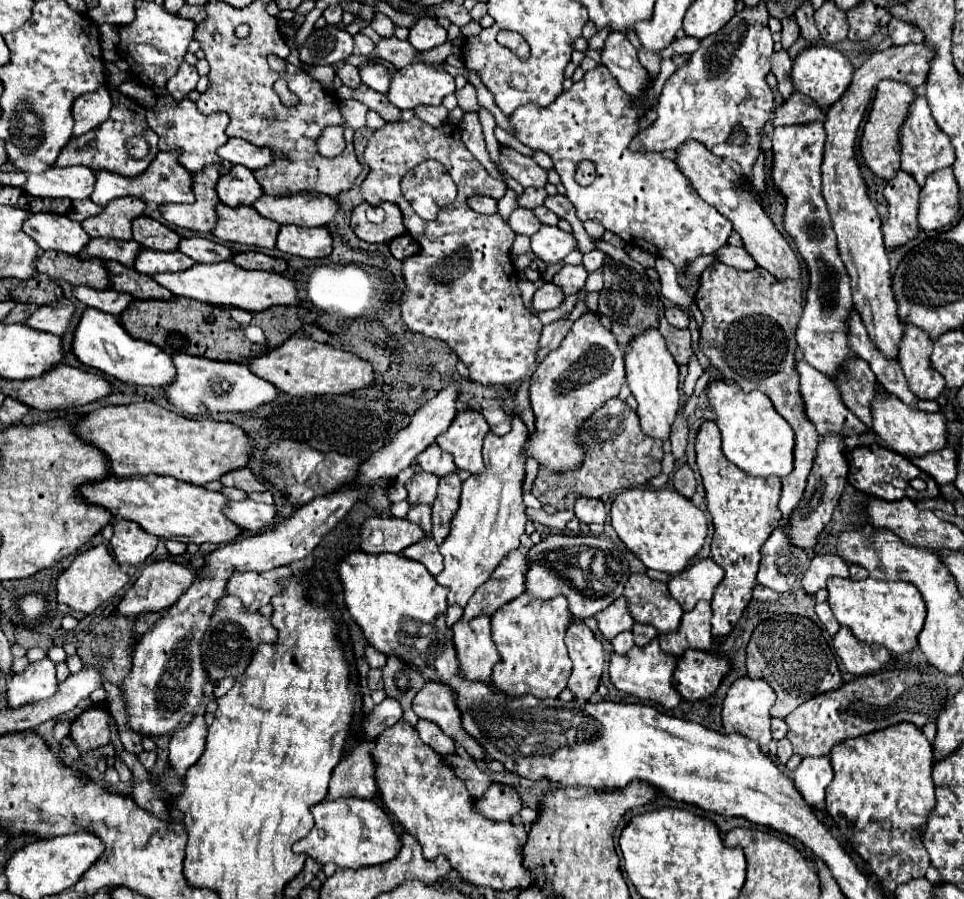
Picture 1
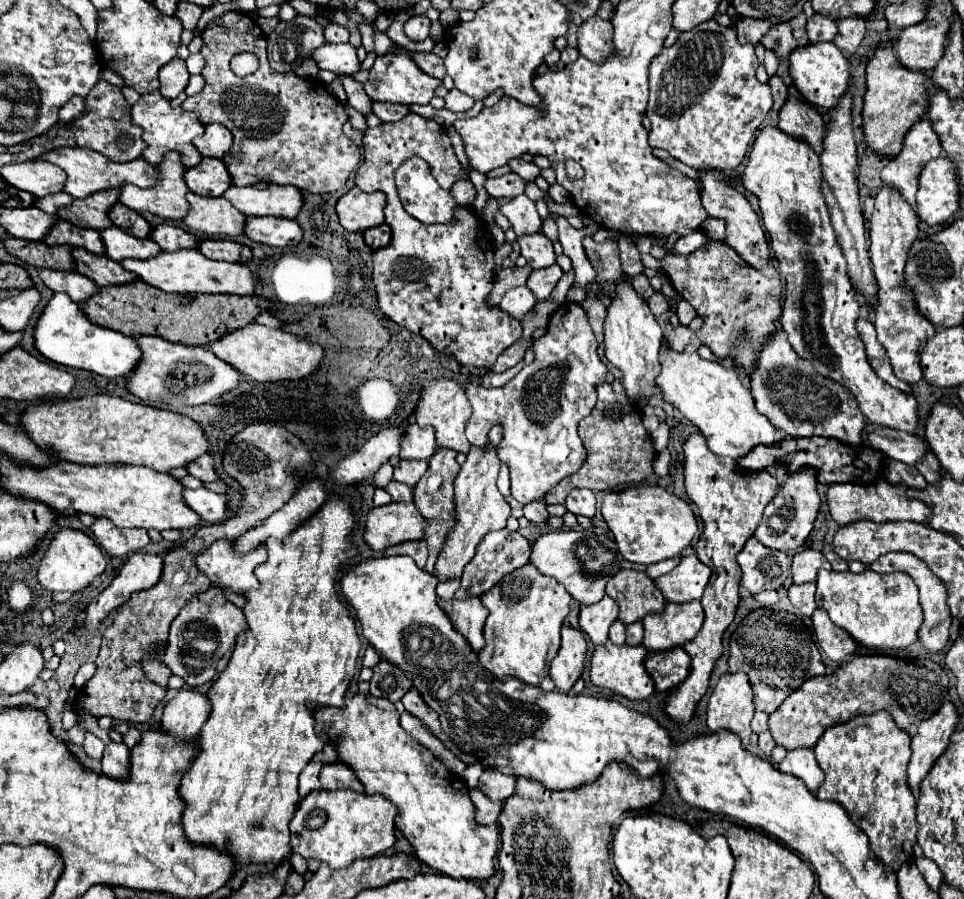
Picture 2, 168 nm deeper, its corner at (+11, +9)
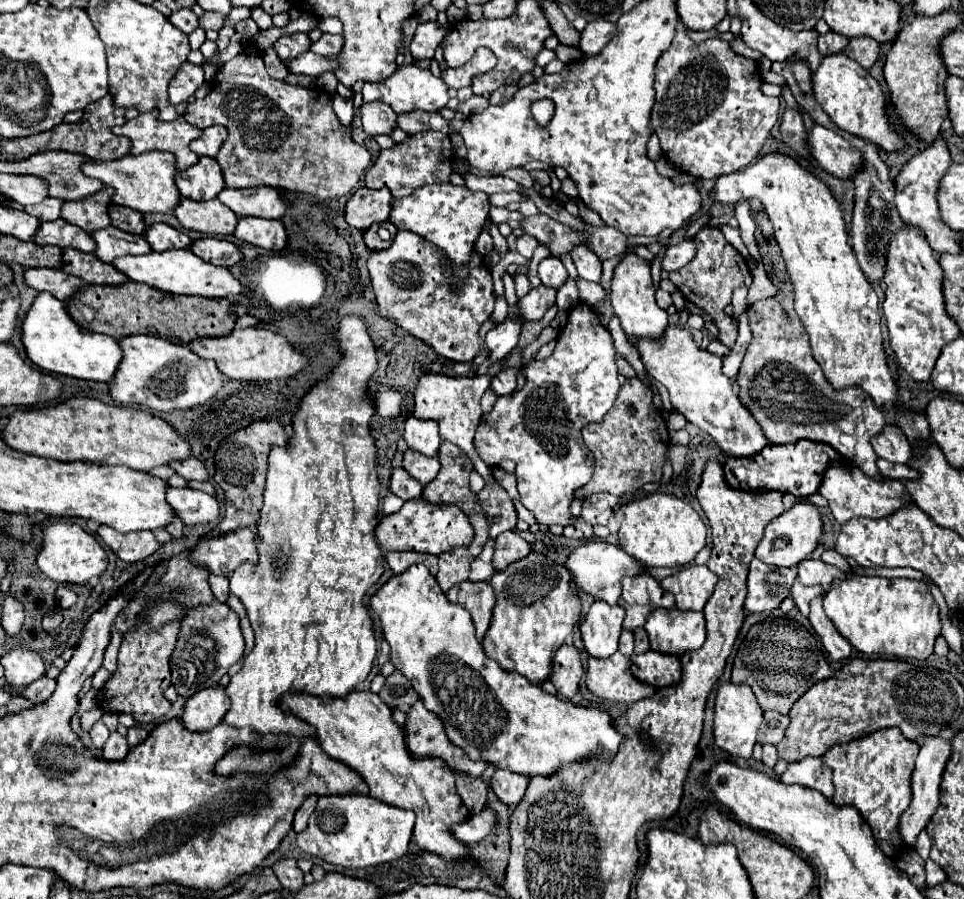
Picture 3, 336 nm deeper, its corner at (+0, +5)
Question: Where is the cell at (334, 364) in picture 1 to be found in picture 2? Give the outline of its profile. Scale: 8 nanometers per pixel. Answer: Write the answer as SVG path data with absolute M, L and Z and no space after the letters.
M246 325L238 331L226 333L220 341L212 341L208 349L220 357L224 363L234 365L236 371L240 371L246 379L266 383L266 381L284 381L284 379L302 379L310 375L314 369L318 369L320 359L324 357L324 351L320 345L306 341L302 337L296 337L292 333L286 333L282 329L268 329L264 325Z

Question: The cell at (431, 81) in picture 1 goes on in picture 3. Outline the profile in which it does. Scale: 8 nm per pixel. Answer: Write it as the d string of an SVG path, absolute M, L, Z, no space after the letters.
M403 65L385 81L365 83L363 101L383 101L399 115L399 113L409 113L417 109L439 111L441 107L447 105L449 95L447 95L447 85L443 83L443 79L435 77L429 69L419 69L417 65Z

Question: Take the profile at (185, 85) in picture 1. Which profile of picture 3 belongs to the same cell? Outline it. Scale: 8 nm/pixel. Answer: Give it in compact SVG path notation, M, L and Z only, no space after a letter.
M185 61L169 83L169 103L179 105L183 101L189 101L201 85L203 85L203 67Z

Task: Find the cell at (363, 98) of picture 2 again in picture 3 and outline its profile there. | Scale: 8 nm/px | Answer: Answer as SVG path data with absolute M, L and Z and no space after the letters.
M381 101L363 103L359 107L359 113L361 113L363 129L367 135L381 135L381 133L389 135L395 129L397 113Z

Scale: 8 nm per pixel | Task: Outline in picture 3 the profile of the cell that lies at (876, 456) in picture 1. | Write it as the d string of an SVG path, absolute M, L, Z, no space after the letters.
M801 439L791 445L767 445L767 449L755 453L755 457L745 457L743 461L725 461L723 467L727 483L735 489L775 489L781 493L793 493L795 497L807 497L817 493L831 463L839 463L839 453L835 453L831 445Z

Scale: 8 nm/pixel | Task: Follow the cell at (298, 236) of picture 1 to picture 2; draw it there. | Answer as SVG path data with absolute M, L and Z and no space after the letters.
M246 217L244 235L272 247L294 247L302 239L302 229L294 219Z

